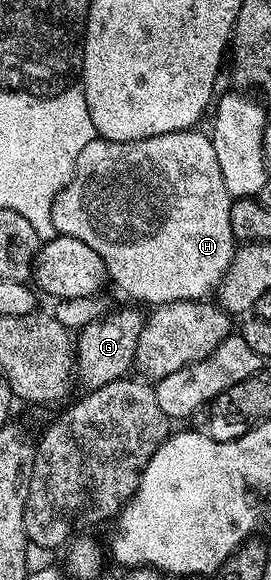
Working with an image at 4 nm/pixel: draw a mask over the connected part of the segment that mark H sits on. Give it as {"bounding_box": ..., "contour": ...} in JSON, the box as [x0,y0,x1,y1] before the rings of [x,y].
{"bounding_box":[51,138,235,306],"contour":[[[143,138],[135,142],[111,142],[110,140],[96,139],[87,142],[85,152],[79,154],[79,158],[75,162],[75,170],[71,182],[67,182],[67,186],[61,191],[51,206],[51,222],[55,222],[55,230],[57,235],[66,236],[67,238],[79,238],[79,242],[84,242],[86,246],[91,246],[91,250],[95,250],[95,254],[99,254],[99,258],[103,258],[103,266],[105,267],[105,275],[121,292],[126,292],[133,300],[142,300],[148,306],[156,306],[159,304],[166,304],[167,302],[175,302],[176,300],[203,300],[206,299],[216,289],[217,285],[221,283],[223,274],[229,269],[229,263],[233,260],[233,253],[235,251],[235,241],[233,239],[233,231],[231,230],[231,206],[234,202],[234,197],[230,196],[227,186],[223,186],[223,174],[219,174],[219,166],[213,163],[212,147],[207,146],[201,140],[185,140],[182,144],[169,144],[173,142],[166,142],[164,139],[158,138],[152,140],[151,138]]]}

